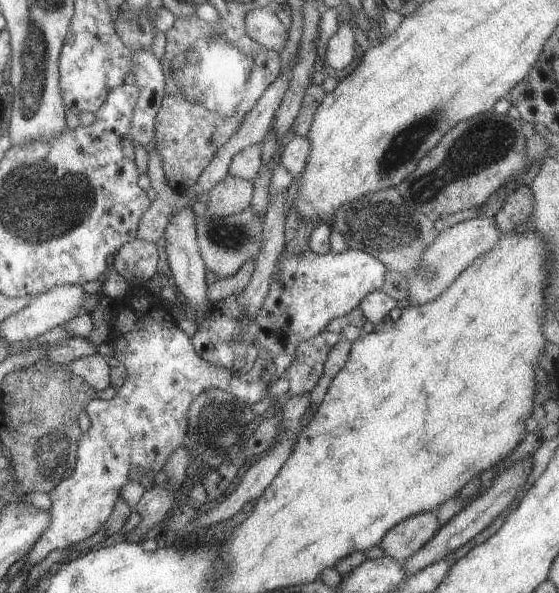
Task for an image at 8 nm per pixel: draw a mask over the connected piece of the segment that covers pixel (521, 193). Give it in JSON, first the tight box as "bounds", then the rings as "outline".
{"bounds":[493,185,535,234],"outline":[[[522,185],[512,191],[507,197],[502,209],[495,213],[493,218],[502,234],[512,232],[514,229],[529,218],[529,214],[534,211],[535,197],[529,186]]]}

